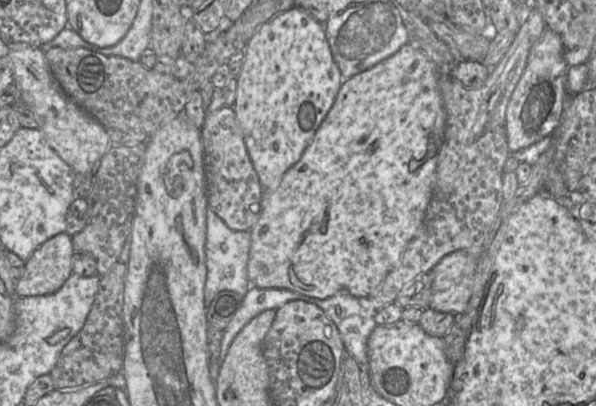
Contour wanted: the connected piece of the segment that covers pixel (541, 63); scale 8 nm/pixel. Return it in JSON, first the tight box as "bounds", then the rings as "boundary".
{"bounds":[505,28,569,153],"boundary":[[[546,28],[531,48],[525,69],[510,97],[505,115],[507,145],[510,153],[517,152],[553,135],[558,127],[566,100],[566,74],[569,66],[563,58],[563,44],[558,33]]]}

